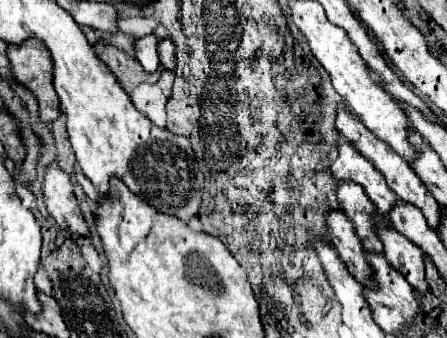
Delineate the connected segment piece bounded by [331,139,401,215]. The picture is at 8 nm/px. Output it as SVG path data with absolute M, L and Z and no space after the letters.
M345 139L339 141L339 161L333 161L331 171L339 181L359 183L375 207L385 215L401 201L401 197L389 189L385 177L373 167L373 163L359 155L359 151Z

